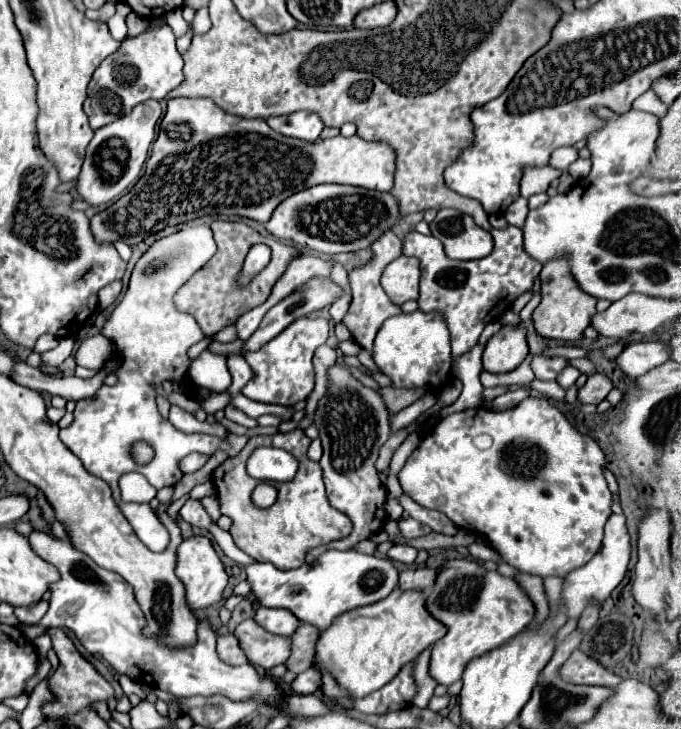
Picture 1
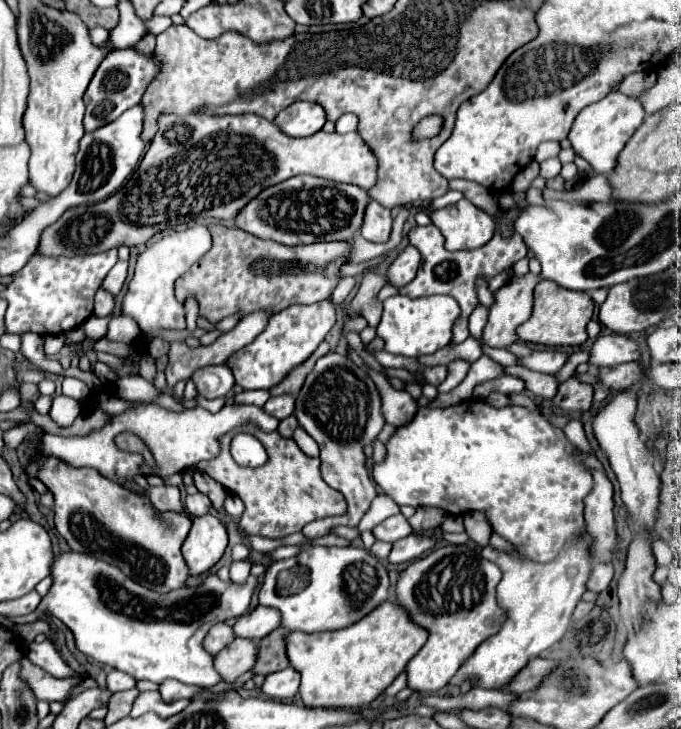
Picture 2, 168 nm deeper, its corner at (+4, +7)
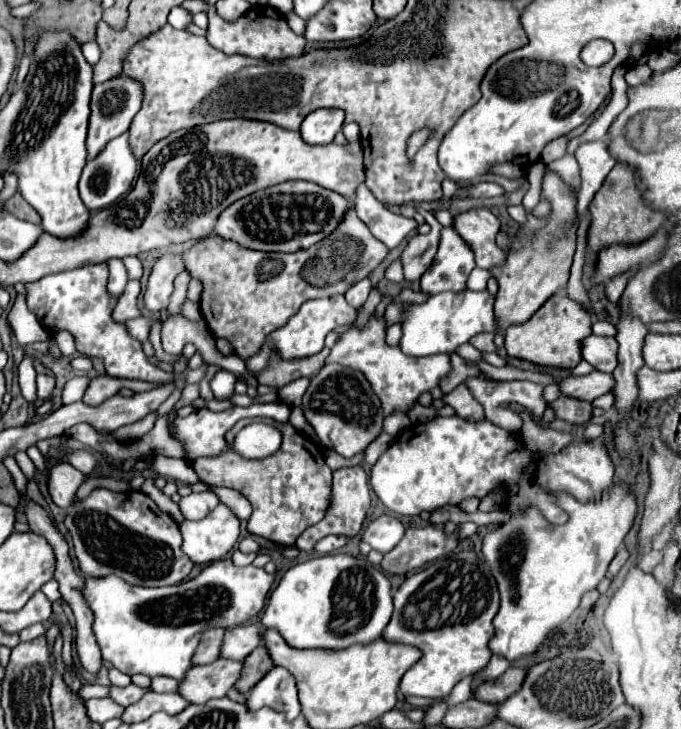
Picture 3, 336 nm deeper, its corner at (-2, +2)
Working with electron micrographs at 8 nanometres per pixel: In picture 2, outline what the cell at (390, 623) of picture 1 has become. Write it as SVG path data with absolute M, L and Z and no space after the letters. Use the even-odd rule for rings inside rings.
M383 601L369 617L337 631L291 633L287 637L289 663L301 673L301 699L309 707L357 709L377 699L423 647L429 633L413 623L397 601Z

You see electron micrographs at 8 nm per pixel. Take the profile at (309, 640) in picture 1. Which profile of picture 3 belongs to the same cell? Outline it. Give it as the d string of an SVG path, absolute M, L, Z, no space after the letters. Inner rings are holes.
M263 646L255 648L243 660L241 676L233 688L237 688L241 694L247 694L251 690L251 686L255 686L255 682L259 682L259 678L263 678L263 674L267 674L267 670L271 670L271 664L273 662L271 662L271 658L267 658L267 652L263 650Z

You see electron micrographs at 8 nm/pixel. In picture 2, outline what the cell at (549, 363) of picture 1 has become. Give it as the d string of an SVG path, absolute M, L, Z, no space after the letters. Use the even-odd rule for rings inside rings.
M483 345L483 353L489 355L493 361L505 365L505 367L511 367L511 365L519 365L519 357L513 355L511 351L507 349L489 349L487 345Z

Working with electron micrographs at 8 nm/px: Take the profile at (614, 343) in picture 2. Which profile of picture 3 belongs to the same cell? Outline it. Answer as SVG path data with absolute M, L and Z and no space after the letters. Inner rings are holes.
M587 336L581 340L581 358L599 372L613 372L617 366L617 342L607 336Z

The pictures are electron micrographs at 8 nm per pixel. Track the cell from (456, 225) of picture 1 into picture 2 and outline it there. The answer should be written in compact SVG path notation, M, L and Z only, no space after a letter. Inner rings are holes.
M467 199L431 213L431 221L441 229L447 251L479 249L493 237L495 231L493 219Z

